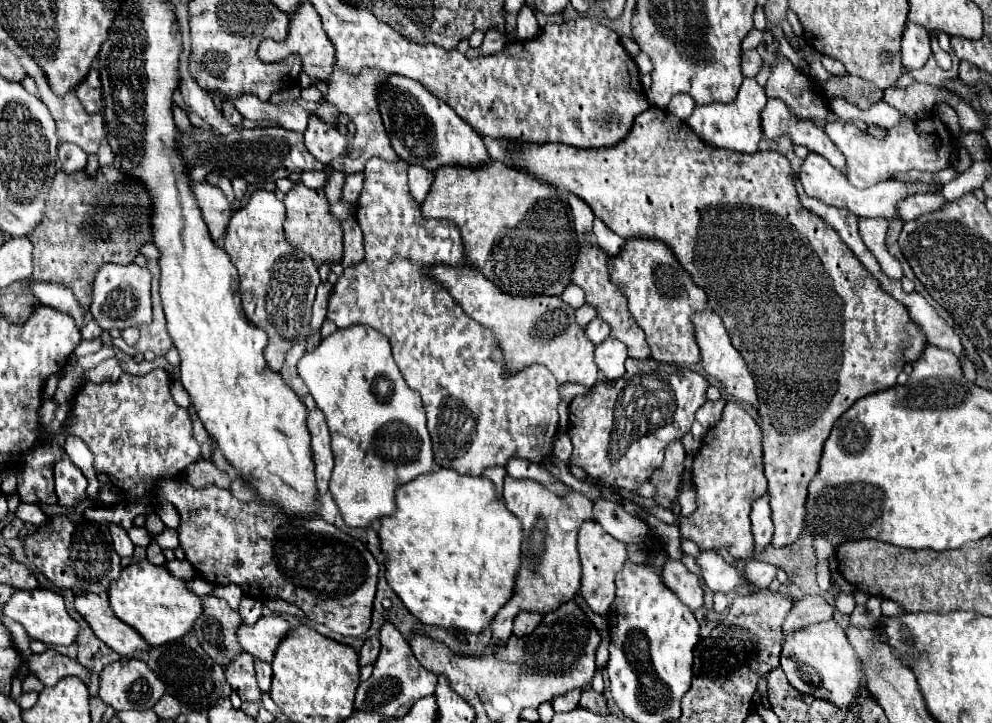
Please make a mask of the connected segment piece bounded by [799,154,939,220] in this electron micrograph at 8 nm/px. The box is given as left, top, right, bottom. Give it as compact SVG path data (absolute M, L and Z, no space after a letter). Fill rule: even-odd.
M809 154L805 160L803 160L803 166L801 166L801 184L807 192L807 196L811 198L817 198L829 206L835 206L835 208L845 208L849 212L853 212L855 216L863 216L863 218L877 218L877 216L883 216L887 220L895 220L897 214L893 214L893 206L897 206L897 202L901 198L907 198L907 196L913 196L917 192L927 192L939 184L923 184L923 182L895 182L895 180L887 180L887 182L879 182L877 186L871 186L871 188L865 188L865 190L859 190L855 186L851 186L847 182L847 178L833 166L829 166L829 162L825 162L825 158L817 156L817 154Z

